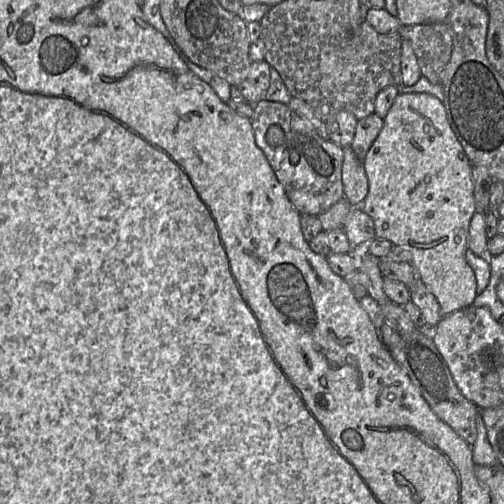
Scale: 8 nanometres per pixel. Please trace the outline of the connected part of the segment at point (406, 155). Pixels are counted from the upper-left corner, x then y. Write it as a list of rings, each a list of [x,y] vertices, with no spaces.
[[[399,93],[362,163],[368,180],[368,193],[360,207],[372,218],[375,237],[410,250],[412,265],[436,297],[442,317],[473,305],[477,282],[465,258],[470,221],[476,212],[473,166],[450,127],[443,102],[428,93]]]

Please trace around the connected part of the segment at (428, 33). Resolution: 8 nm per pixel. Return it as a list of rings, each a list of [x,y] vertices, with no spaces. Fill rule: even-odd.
[[[446,22],[402,25],[398,29],[402,40],[408,40],[414,50],[421,76],[432,84],[441,84],[441,73],[453,48],[453,31]]]

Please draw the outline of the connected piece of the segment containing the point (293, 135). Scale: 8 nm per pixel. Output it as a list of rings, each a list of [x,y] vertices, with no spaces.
[[[260,99],[250,118],[255,143],[262,150],[286,195],[299,214],[318,216],[344,198],[343,147],[323,139],[287,104]]]

